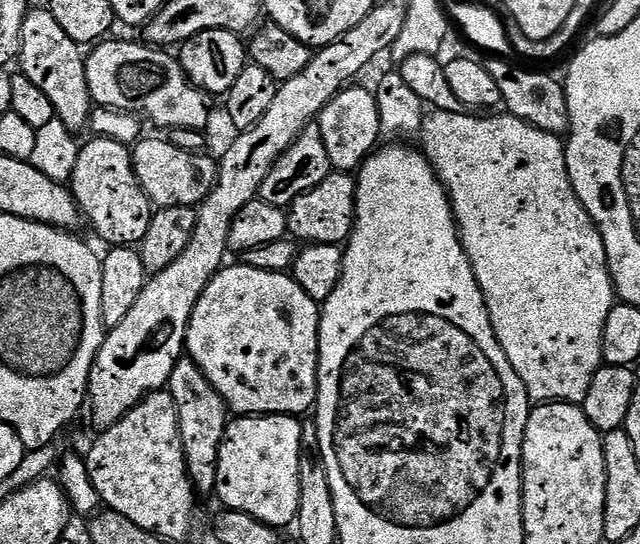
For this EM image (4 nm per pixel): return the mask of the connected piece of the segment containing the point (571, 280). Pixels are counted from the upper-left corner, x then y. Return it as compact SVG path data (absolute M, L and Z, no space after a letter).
M469 111L463 114L430 112L424 118L419 130L419 138L421 137L419 148L440 177L441 182L445 184L445 190L449 192L449 202L453 205L453 217L457 221L457 231L461 235L461 246L465 249L467 259L475 271L475 279L483 291L483 299L487 303L493 330L511 367L515 367L515 375L519 375L530 402L563 401L567 405L584 406L587 391L591 387L591 379L603 364L601 359L603 327L607 323L607 315L613 310L615 304L615 290L607 263L607 251L603 247L603 239L600 231L597 230L596 223L583 207L583 203L579 203L579 195L575 195L575 187L571 187L565 158L565 141L558 134L543 131L518 117L493 116L497 115L474 115Z

